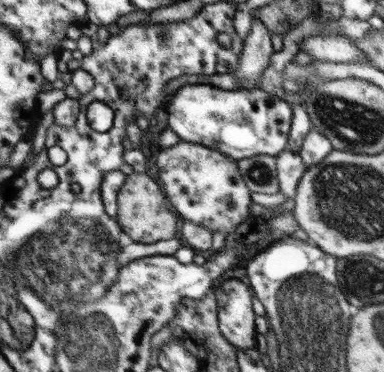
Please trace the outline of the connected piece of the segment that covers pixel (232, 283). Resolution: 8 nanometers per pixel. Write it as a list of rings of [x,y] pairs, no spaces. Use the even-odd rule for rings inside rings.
[[[230,279],[214,292],[219,303],[219,326],[224,337],[239,350],[257,348],[255,345],[256,319],[251,309],[251,291],[241,280]]]

